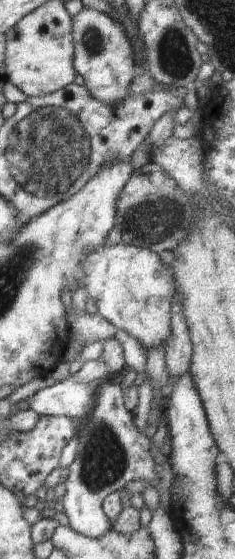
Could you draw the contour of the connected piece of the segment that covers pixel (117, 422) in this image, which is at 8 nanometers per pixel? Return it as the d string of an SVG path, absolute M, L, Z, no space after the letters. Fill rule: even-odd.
M105 380L98 383L91 410L78 422L76 438L79 445L77 456L67 469L68 476L63 482L66 493L60 501L70 527L82 535L97 538L112 528L103 510L104 498L110 492L120 492L136 480L162 491L166 479L154 472L150 438L136 427L133 413L126 410L118 383Z

